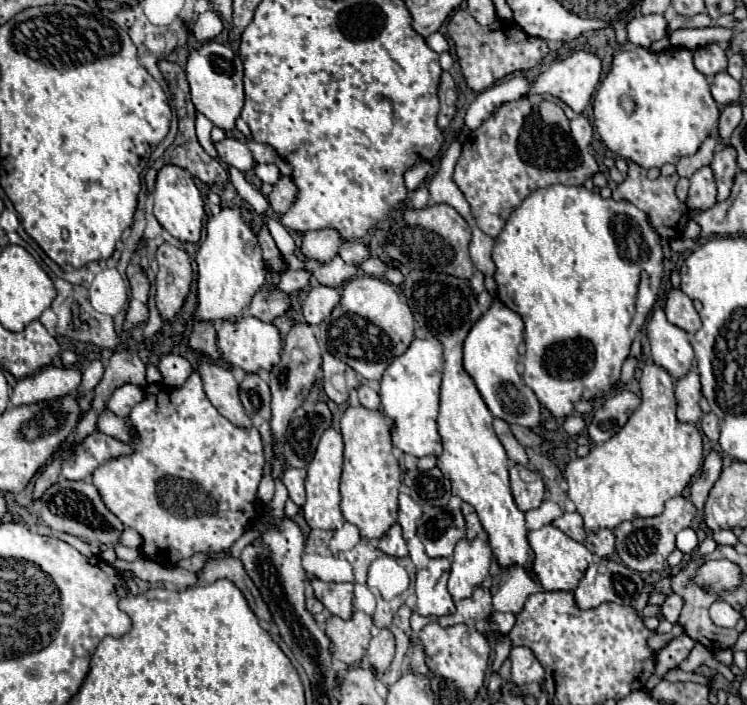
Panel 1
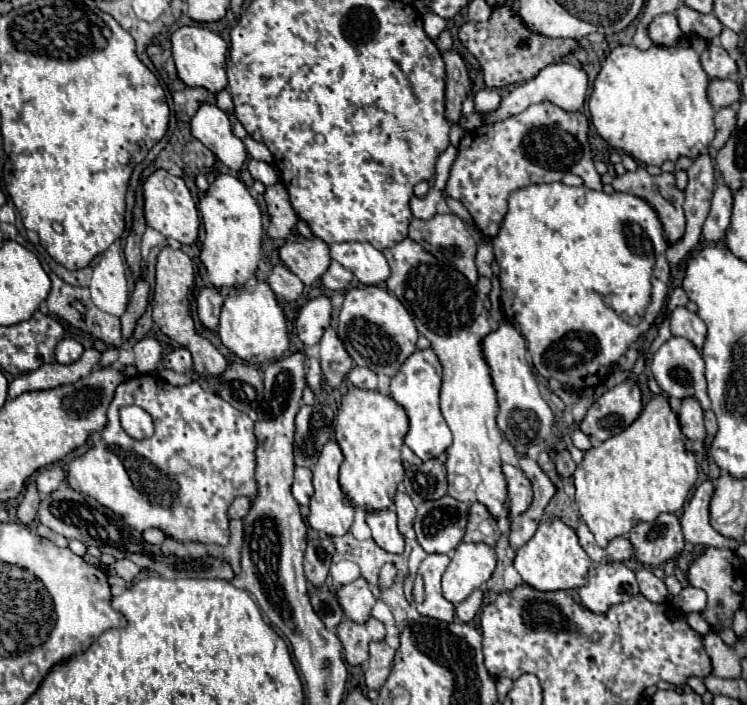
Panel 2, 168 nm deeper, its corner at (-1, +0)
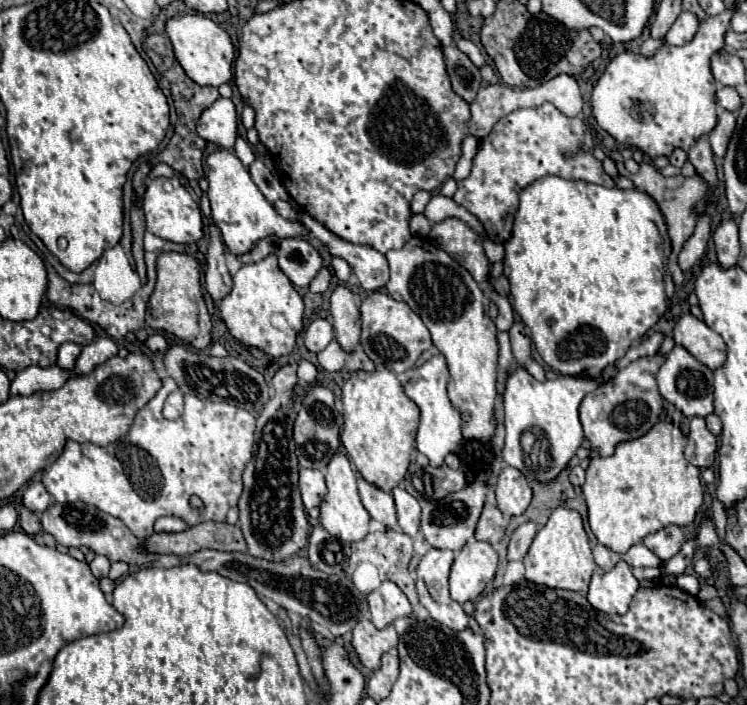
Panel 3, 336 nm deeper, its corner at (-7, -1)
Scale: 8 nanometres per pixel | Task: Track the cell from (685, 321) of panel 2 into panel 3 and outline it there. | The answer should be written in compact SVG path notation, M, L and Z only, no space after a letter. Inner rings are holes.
M683 315L675 325L673 339L677 345L685 347L697 361L707 365L711 371L725 365L727 347L723 339L697 317Z

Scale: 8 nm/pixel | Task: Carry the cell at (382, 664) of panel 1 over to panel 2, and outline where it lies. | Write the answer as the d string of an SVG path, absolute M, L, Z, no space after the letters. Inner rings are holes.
M385 640L371 642L369 648L371 648L371 658L369 658L369 666L365 672L365 684L369 688L381 688L391 672L395 650Z

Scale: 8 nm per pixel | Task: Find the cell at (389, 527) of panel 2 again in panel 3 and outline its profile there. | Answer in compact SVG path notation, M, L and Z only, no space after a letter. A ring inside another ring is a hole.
M357 475L357 485L359 485L361 501L369 511L369 515L387 527L397 525L397 513L395 513L395 503L391 493L377 489L375 485L369 485L361 475Z

